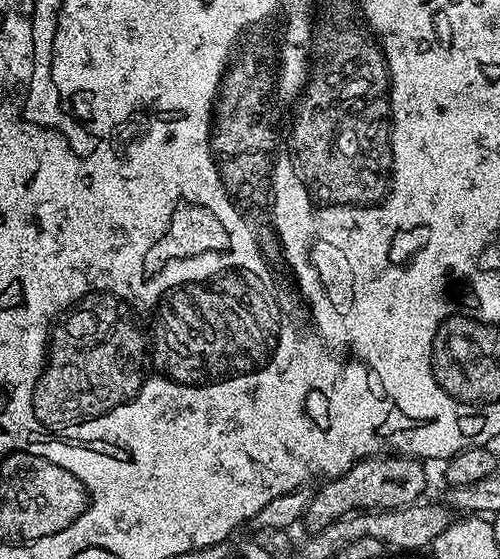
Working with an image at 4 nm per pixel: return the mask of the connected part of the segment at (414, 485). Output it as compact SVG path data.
M371 455L352 465L343 475L323 482L323 487L311 496L310 504L304 516L304 527L307 532L313 533L332 525L336 520L343 519L345 515L365 513L368 511L394 511L398 507L409 507L423 498L422 490L426 487L426 471L423 460L408 455Z

